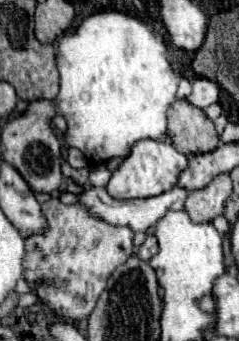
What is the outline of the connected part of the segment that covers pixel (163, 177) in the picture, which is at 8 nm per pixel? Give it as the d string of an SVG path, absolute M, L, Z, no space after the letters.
M141 140L131 148L131 154L123 160L123 164L111 174L111 180L107 184L107 192L113 198L151 198L165 190L171 190L179 174L187 166L187 156L177 152L173 144L169 142L157 142L157 140Z

